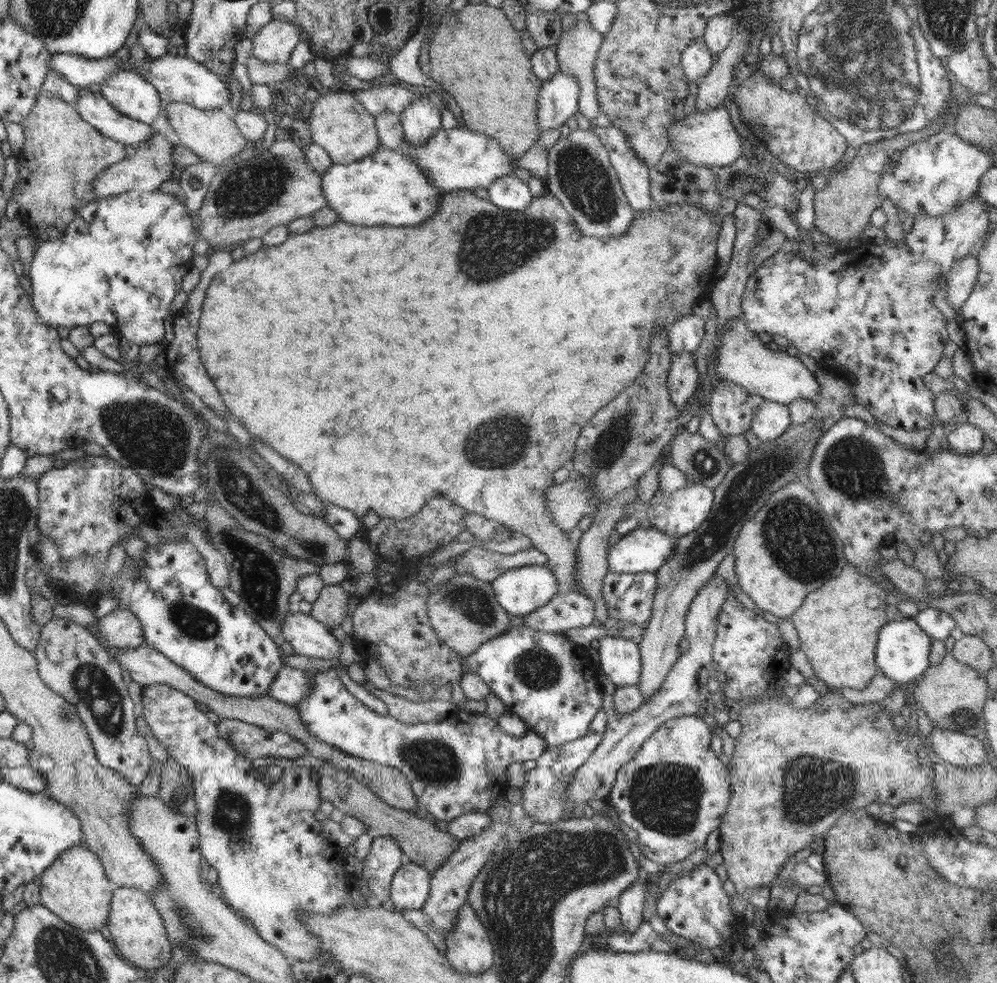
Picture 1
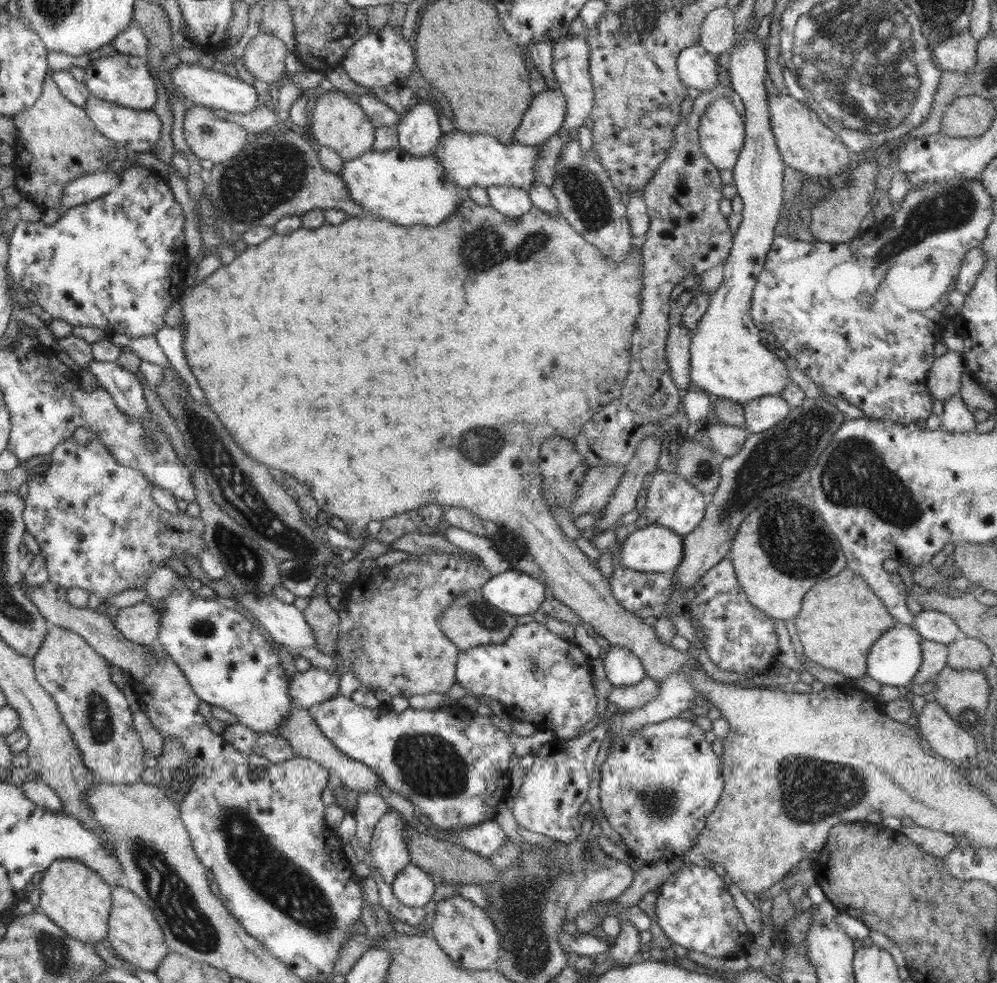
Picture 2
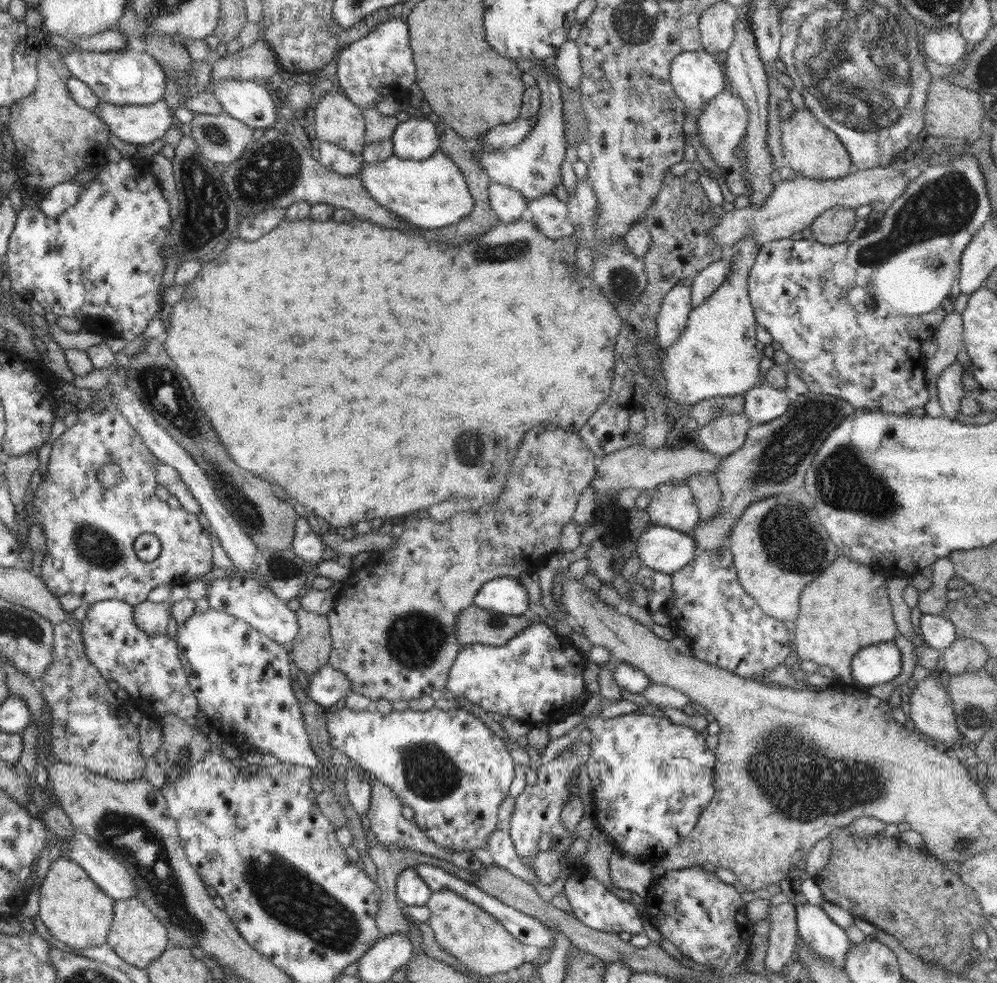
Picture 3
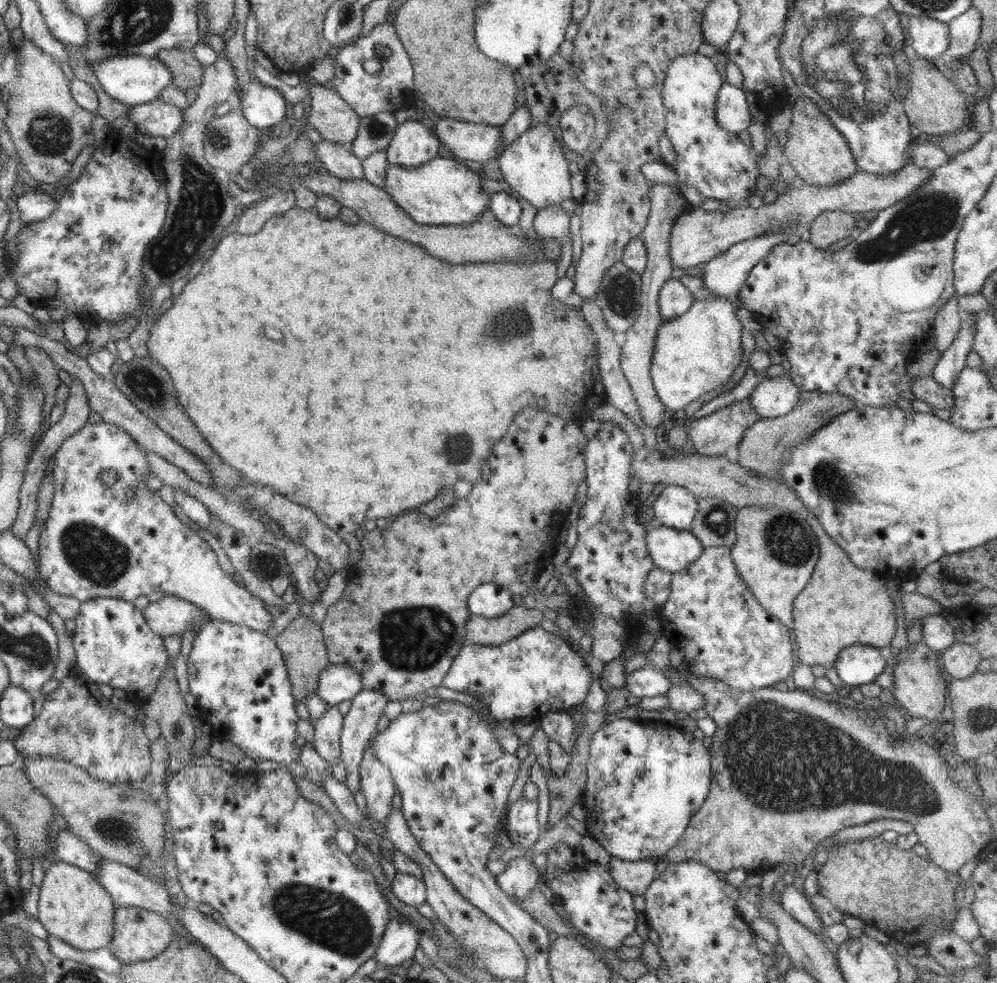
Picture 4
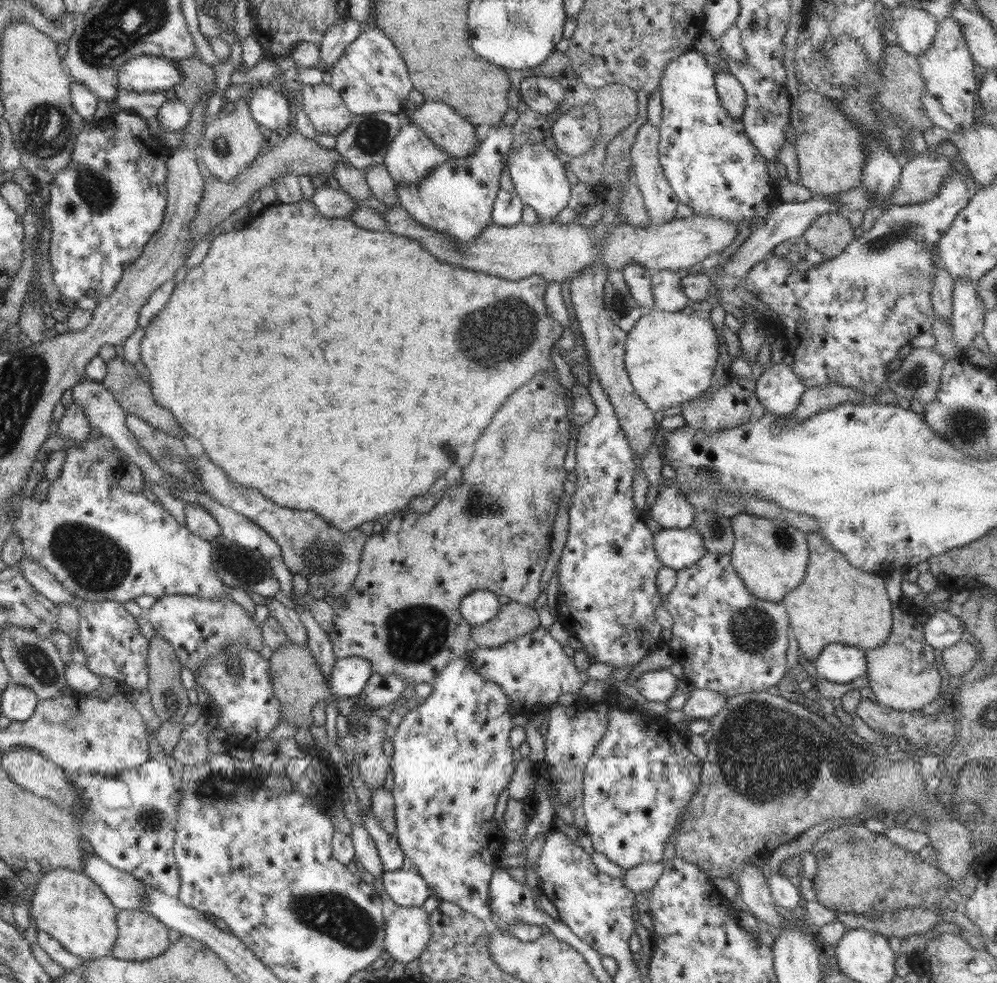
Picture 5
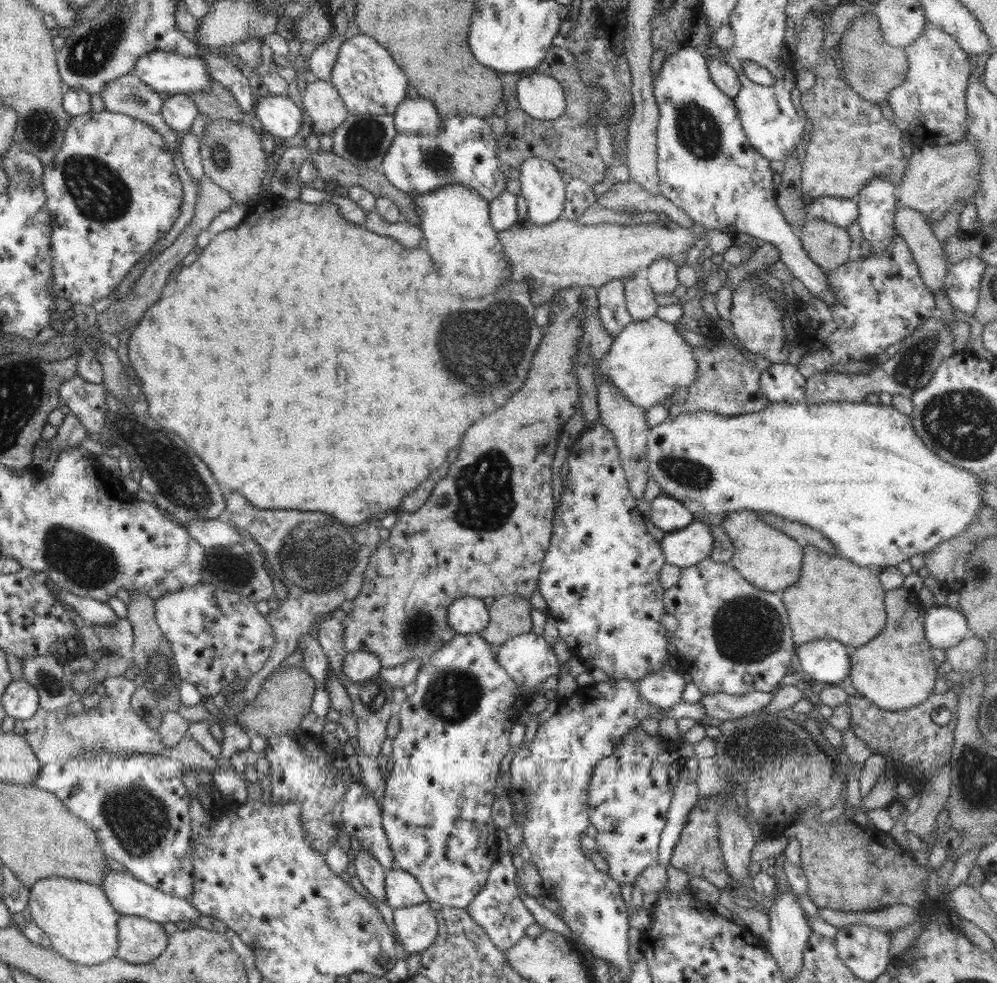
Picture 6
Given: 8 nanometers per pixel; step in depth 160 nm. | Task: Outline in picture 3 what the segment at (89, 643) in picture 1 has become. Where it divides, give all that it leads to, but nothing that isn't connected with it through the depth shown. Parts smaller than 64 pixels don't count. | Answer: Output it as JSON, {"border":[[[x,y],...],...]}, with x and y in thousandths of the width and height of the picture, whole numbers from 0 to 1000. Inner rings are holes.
{"border":[[[64,633],[53,636],[52,674],[40,690],[45,714],[50,721],[52,731],[52,741],[50,741],[52,753],[49,755],[51,766],[60,775],[88,781],[112,793],[124,796],[140,793],[145,786],[146,773],[141,766],[139,744],[130,733],[124,716],[108,698],[108,693],[98,685],[98,681],[86,668],[84,654],[84,649],[76,637]]]}

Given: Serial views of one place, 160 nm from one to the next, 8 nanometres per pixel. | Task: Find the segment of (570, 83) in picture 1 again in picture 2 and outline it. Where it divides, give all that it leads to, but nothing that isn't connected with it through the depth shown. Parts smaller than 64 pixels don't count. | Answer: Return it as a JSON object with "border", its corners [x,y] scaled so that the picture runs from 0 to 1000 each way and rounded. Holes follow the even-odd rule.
{"border":[[[561,89],[548,90],[536,97],[525,122],[516,133],[516,144],[543,149],[559,136],[568,122],[568,103]]]}

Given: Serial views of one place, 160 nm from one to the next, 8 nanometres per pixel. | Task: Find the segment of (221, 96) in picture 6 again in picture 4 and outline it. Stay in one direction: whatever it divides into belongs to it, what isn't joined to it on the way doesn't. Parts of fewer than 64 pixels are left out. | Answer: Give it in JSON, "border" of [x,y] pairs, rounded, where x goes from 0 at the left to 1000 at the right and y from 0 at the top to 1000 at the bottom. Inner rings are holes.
{"border":[[[194,50],[161,51],[155,58],[171,70],[174,79],[172,85],[177,90],[186,93],[189,90],[197,90],[199,86],[205,85],[207,71],[199,63]]]}

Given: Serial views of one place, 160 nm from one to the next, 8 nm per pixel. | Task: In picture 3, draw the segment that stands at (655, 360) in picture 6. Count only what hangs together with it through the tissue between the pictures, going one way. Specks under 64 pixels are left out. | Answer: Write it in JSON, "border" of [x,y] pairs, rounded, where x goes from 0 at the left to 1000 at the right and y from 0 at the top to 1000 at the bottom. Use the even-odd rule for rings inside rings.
{"border":[[[747,240],[732,253],[737,267],[729,279],[729,284],[703,310],[692,316],[686,338],[671,353],[664,355],[663,373],[668,384],[667,403],[681,413],[690,415],[712,404],[746,403],[756,393],[762,393],[766,389],[766,386],[762,387],[760,383],[760,369],[765,360],[761,360],[757,353],[760,330],[749,296],[751,277],[763,252],[764,249],[755,240]]]}

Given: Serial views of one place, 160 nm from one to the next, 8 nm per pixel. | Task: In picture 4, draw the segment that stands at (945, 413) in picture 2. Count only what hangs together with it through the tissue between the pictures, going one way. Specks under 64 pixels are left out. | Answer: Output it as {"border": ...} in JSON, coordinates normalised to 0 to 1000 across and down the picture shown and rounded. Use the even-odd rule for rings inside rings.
{"border":[[[971,317],[965,318],[965,330],[955,350],[944,360],[934,384],[951,397],[955,397],[961,379],[969,373],[969,362],[978,345],[978,328]]]}

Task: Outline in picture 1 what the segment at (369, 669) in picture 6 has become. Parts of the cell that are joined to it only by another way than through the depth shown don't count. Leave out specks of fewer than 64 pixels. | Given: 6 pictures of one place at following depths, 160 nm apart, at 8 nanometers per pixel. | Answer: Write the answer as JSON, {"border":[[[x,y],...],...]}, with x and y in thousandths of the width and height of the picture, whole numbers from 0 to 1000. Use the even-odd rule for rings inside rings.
{"border":[[[283,678],[271,697],[269,707],[290,717],[303,714],[312,703],[312,690],[303,682]]]}

